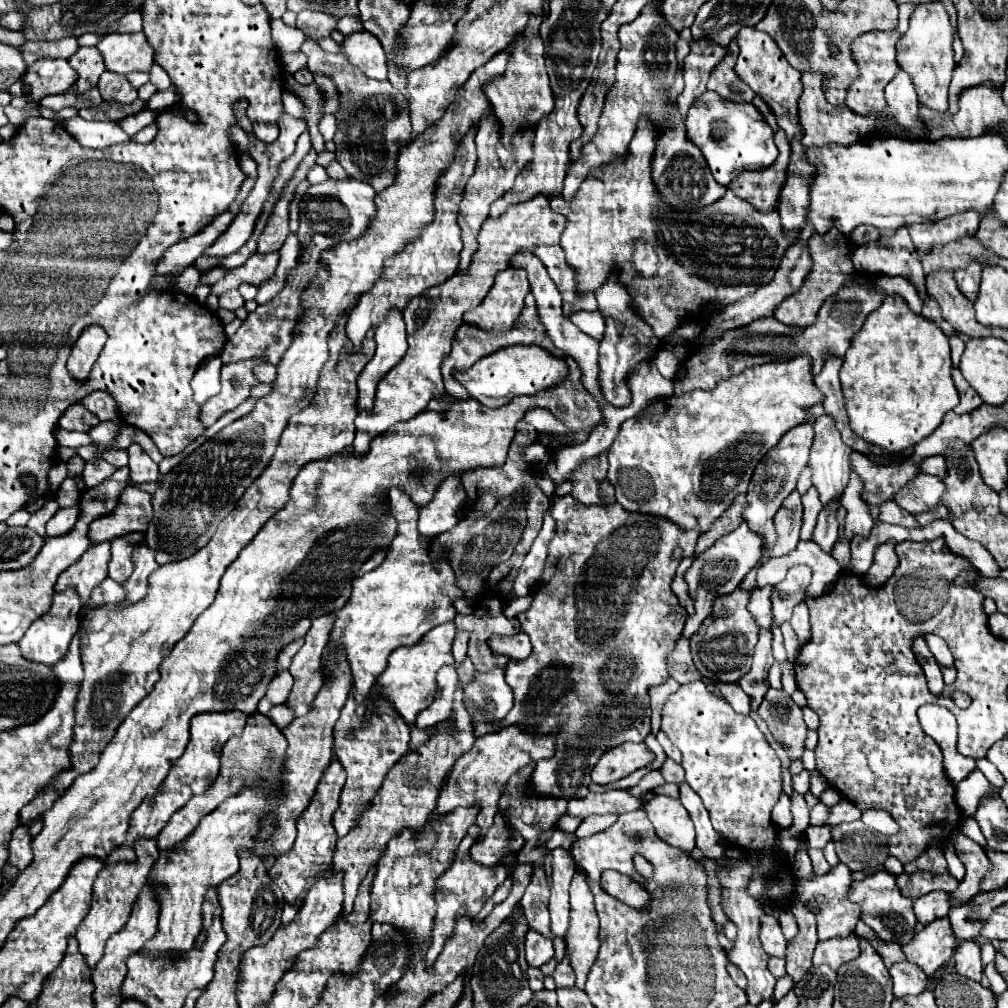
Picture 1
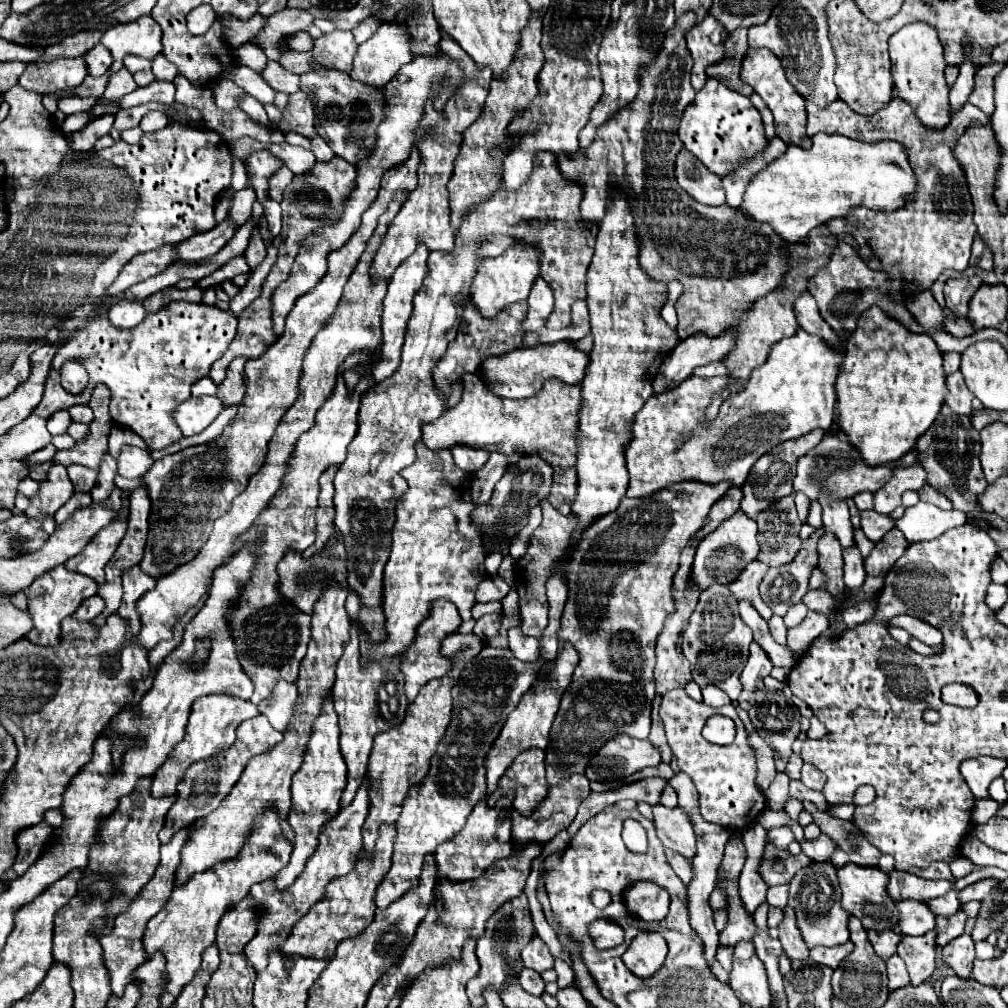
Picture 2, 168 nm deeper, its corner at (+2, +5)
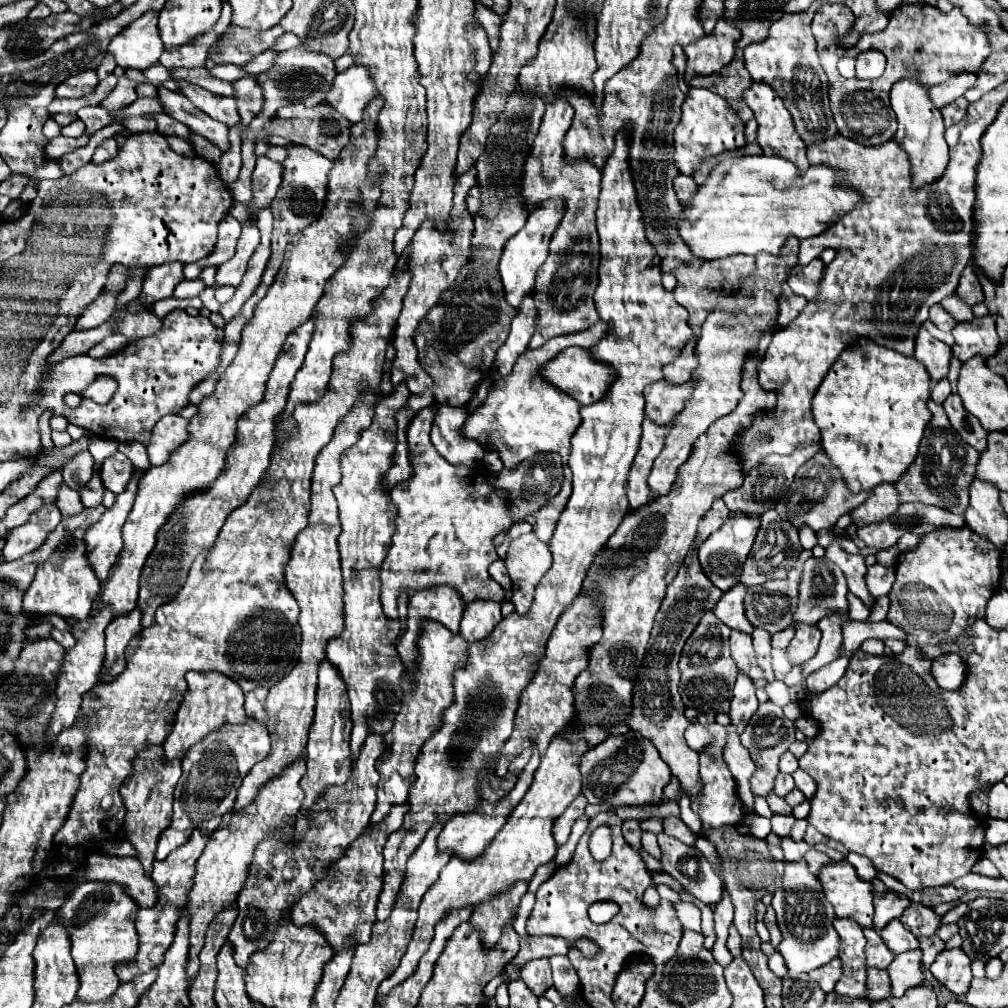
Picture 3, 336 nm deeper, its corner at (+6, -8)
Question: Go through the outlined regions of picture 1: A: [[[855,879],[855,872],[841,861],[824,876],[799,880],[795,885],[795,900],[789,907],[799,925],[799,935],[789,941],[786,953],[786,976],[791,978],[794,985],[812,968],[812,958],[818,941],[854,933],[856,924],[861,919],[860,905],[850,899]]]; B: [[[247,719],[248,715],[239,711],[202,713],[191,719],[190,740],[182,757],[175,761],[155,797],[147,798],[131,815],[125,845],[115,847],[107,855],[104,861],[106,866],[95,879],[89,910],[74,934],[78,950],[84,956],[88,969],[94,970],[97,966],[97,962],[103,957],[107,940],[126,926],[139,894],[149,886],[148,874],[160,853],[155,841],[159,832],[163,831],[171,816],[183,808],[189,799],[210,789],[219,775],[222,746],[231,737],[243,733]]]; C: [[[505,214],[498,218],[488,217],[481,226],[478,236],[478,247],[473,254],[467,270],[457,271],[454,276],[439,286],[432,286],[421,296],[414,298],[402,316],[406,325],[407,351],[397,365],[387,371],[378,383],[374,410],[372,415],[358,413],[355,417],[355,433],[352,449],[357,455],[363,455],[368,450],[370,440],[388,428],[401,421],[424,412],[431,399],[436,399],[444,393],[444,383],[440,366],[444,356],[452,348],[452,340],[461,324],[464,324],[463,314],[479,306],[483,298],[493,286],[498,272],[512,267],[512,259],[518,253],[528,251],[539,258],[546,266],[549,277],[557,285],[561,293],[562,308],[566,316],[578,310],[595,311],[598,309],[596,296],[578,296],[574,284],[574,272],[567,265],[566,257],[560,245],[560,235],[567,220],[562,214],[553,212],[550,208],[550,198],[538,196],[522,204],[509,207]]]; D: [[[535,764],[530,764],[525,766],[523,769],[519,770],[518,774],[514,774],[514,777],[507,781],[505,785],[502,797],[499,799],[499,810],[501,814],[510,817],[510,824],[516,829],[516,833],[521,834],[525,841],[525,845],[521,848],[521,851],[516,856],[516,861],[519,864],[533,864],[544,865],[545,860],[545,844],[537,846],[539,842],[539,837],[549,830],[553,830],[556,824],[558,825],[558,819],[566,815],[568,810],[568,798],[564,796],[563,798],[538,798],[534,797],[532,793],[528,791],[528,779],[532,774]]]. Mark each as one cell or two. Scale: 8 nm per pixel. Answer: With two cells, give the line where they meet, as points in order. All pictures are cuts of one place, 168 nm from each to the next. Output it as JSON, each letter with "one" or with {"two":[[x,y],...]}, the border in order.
{"A":{"two":[[795,900],[802,901],[814,914],[818,940]]},"B":{"two":[[154,840],[140,840],[133,847],[137,856],[132,862],[115,866],[106,865]]},"C":"one","D":"one"}

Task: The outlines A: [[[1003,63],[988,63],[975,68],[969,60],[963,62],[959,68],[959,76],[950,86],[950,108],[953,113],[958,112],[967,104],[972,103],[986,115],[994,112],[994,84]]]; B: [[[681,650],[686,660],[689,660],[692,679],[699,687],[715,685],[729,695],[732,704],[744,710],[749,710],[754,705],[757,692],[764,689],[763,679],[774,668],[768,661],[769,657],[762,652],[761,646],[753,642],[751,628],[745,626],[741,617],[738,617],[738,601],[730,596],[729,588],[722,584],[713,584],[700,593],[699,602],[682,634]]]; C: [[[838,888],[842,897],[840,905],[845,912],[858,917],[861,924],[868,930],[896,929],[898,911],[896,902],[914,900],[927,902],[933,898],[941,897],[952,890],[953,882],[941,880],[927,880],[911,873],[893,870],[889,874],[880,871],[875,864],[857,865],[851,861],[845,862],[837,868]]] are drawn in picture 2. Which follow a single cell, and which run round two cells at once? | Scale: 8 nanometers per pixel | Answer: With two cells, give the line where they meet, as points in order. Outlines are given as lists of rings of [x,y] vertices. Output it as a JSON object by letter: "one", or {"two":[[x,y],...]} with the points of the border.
{"A":{"two":[[976,68],[973,75],[973,90],[968,96],[968,101]]},"B":{"two":[[752,641],[747,649],[748,657],[739,675],[741,689],[737,697],[737,704]]},"C":{"two":[[888,874],[885,891],[895,902]]}}

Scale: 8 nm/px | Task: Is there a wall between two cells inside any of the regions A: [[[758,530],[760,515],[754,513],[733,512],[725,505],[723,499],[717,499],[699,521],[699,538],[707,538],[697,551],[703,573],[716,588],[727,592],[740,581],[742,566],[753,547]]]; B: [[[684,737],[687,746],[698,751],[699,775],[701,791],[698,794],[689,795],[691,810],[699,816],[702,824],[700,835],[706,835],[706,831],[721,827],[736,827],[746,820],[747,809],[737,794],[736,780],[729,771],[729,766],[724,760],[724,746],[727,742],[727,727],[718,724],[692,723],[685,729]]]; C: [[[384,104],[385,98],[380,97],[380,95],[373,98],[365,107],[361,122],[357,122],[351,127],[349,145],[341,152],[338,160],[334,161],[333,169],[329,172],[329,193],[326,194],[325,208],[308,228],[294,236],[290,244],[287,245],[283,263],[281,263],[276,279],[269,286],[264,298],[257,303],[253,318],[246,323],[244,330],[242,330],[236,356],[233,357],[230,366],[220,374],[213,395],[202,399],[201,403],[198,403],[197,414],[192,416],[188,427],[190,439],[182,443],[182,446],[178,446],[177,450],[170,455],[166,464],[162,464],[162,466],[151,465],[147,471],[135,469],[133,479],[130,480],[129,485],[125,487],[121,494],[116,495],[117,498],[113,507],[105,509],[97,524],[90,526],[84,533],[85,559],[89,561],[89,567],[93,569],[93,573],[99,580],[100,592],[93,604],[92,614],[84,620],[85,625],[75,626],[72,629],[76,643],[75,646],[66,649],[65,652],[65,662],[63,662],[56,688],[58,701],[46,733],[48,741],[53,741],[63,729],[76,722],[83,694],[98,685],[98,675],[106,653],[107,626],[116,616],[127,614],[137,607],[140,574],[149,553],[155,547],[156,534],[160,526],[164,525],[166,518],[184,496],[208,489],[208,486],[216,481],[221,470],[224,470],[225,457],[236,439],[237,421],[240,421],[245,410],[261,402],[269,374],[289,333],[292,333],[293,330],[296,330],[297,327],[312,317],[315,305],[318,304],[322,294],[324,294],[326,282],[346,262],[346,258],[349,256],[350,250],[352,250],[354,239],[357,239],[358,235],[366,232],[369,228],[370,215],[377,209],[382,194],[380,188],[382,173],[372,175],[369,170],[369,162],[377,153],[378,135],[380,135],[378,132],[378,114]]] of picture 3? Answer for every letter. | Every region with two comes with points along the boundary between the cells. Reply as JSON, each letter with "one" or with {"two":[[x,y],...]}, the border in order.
{"A":{"two":[[730,513],[728,518],[706,537]]},"B":"one","C":{"two":[[144,471],[137,481],[133,503],[121,528],[122,548],[114,564],[100,583]]}}

